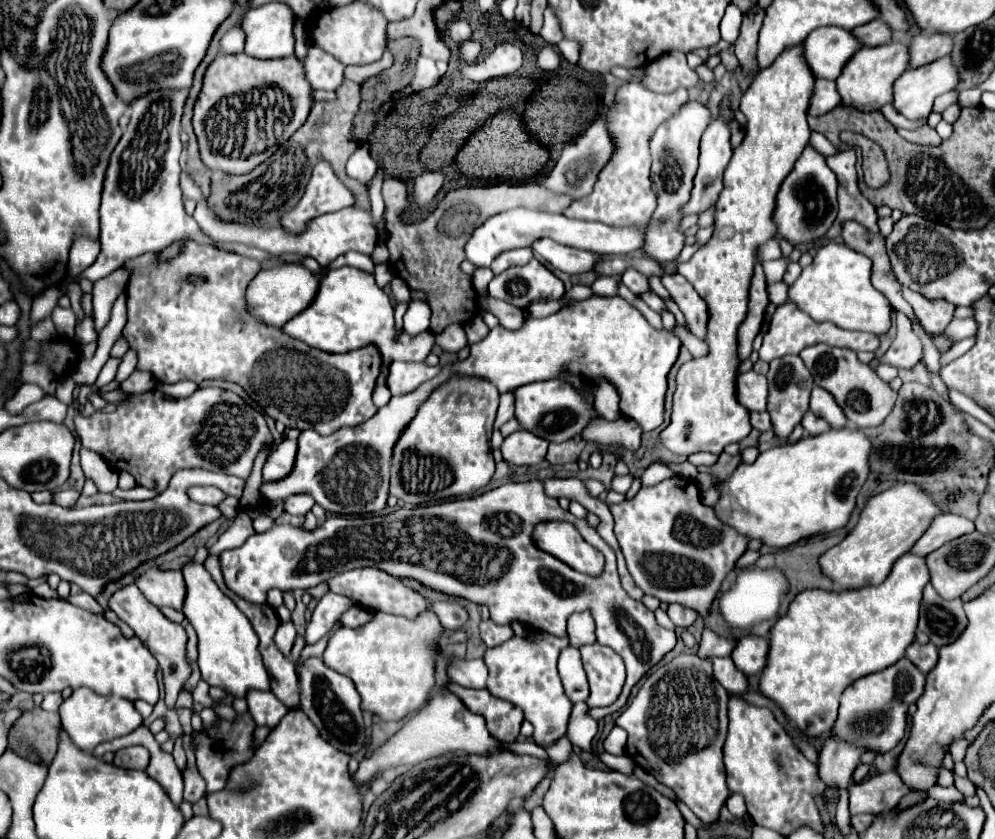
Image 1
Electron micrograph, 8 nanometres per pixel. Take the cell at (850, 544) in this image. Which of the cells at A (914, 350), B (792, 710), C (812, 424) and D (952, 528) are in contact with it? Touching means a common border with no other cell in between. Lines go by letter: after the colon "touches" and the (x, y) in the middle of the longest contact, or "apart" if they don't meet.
A: apart
B: touches (875, 584)
C: apart
D: touches (925, 531)

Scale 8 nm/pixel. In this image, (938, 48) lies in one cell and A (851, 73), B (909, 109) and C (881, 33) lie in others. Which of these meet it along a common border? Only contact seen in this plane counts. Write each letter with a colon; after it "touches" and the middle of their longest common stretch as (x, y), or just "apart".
A: touches (908, 54)
B: touches (930, 62)
C: apart

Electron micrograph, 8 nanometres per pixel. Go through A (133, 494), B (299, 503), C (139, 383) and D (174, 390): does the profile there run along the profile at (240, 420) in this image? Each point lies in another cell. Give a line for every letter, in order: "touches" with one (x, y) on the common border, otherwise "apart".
A: touches (148, 488)
B: apart
C: touches (141, 393)
D: touches (175, 397)

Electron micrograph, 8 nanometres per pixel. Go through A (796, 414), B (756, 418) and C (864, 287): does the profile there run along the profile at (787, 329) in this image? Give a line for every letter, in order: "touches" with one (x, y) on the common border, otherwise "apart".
A: touches (783, 357)
B: apart
C: touches (830, 321)

